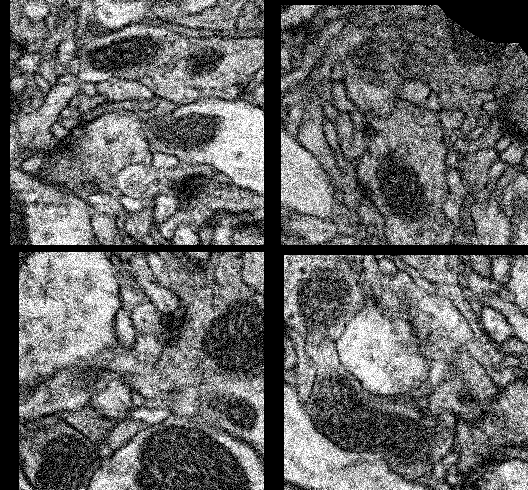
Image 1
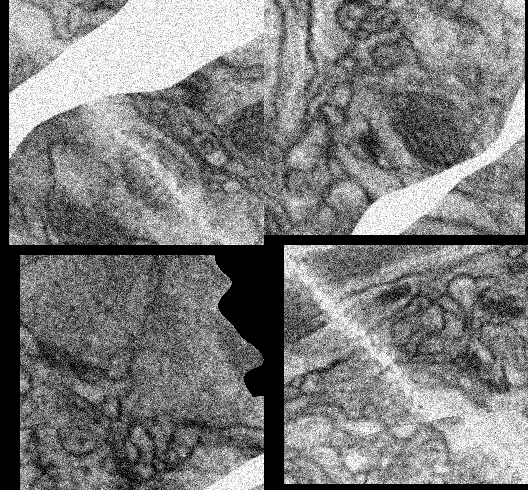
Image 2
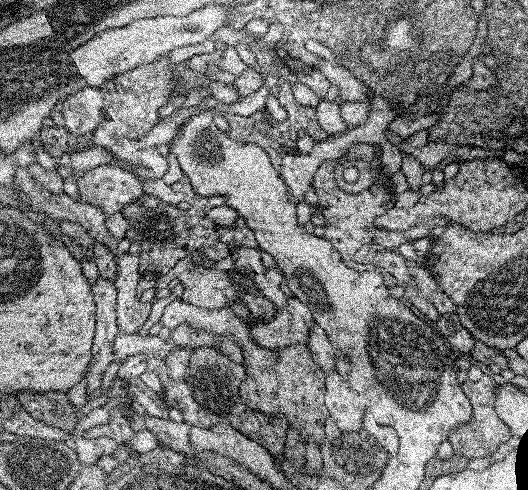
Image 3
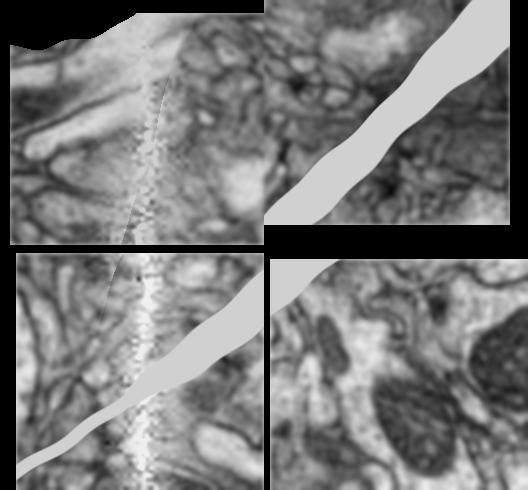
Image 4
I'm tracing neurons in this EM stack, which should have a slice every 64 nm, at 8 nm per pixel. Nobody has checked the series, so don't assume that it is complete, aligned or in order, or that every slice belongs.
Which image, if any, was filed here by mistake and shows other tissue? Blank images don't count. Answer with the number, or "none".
none

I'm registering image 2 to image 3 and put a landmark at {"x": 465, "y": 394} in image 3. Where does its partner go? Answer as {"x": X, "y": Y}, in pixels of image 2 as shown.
{"x": 217, "y": 203}

